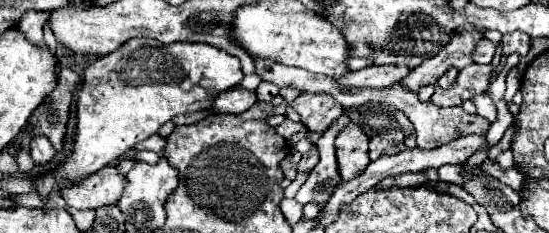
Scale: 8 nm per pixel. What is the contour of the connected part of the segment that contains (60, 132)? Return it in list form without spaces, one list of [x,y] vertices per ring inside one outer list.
[[[60,69],[58,87],[44,101],[46,109],[34,111],[34,117],[30,117],[30,121],[28,121],[30,137],[36,137],[36,135],[48,137],[52,147],[58,153],[64,149],[64,137],[66,137],[72,95],[74,95],[78,83],[80,83],[78,73],[74,73],[72,69]]]

